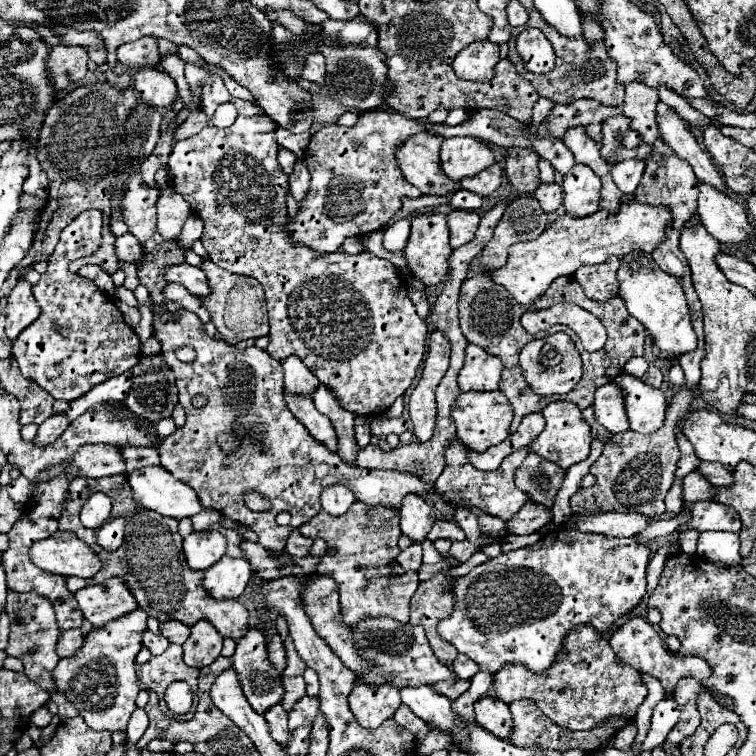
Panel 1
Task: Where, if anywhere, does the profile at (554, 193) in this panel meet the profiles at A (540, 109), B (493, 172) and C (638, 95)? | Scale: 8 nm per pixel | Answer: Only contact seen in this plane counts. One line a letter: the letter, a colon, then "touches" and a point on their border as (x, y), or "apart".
A: apart
B: apart
C: apart

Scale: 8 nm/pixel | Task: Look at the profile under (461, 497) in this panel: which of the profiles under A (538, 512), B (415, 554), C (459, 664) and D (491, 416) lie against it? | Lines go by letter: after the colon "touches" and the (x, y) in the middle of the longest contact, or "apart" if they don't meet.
A: touches (517, 512)
B: apart
C: apart
D: touches (462, 442)

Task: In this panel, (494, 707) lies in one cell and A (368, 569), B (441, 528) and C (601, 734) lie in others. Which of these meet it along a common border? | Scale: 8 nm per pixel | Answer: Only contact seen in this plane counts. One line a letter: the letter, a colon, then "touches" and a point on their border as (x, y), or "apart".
A: apart
B: apart
C: touches (512, 721)

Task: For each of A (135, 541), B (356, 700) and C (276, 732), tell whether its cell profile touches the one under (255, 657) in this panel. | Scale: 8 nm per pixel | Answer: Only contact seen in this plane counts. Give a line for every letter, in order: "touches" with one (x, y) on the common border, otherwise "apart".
A: touches (244, 635)
B: apart
C: touches (271, 706)

